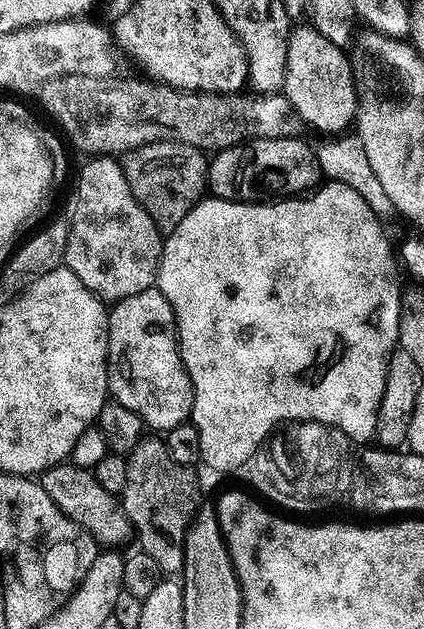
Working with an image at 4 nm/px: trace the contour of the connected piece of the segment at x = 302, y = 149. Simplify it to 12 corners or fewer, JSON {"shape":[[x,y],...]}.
{"shape":[[298,136],[213,153],[211,197],[258,202],[319,183],[315,149]]}

